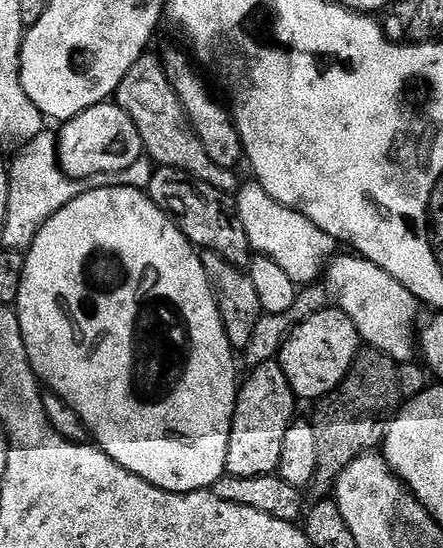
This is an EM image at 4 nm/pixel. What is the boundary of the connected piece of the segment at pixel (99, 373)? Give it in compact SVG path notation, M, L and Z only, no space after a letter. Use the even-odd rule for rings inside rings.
M96 186L88 192L87 189L80 191L77 198L57 210L57 214L45 222L25 255L27 261L17 311L25 350L40 381L79 415L90 439L125 470L166 492L214 489L227 471L229 434L237 395L236 353L225 334L211 279L205 274L203 257L195 245L189 243L179 227L147 197L146 191ZM147 272L151 272L151 276L155 276L155 272L163 276L159 292L179 304L195 344L191 373L185 374L179 396L175 396L163 412L139 412L139 404L127 396L127 376L131 376L131 316L135 316L139 280L143 280Z

